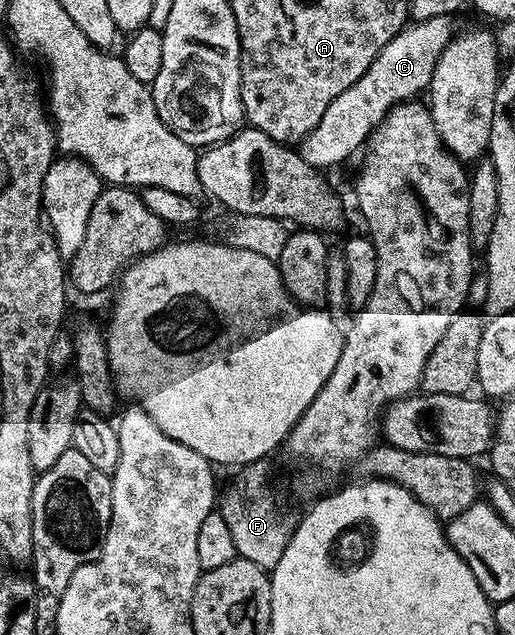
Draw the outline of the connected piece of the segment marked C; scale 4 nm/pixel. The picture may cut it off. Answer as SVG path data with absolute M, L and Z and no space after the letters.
M447 16L412 21L405 25L398 35L394 35L394 39L390 39L390 43L386 43L386 47L378 51L374 63L366 67L362 79L358 79L358 83L350 83L350 87L346 87L346 91L342 91L342 95L338 95L338 99L334 99L334 103L326 107L326 115L322 115L322 123L318 123L318 127L314 127L314 131L310 131L304 136L303 141L299 142L298 152L302 155L302 159L306 159L306 163L321 171L328 171L331 165L342 164L359 145L361 148L367 142L378 127L378 123L391 111L393 105L401 105L403 101L419 98L421 96L419 93L423 89L425 92L431 86L434 67L442 51L446 51L446 47L453 39L452 20L451 16Z

